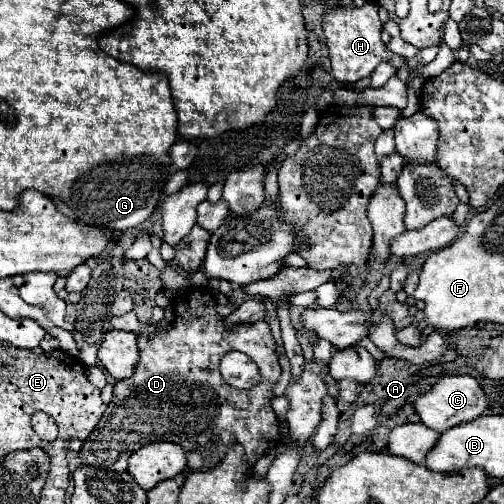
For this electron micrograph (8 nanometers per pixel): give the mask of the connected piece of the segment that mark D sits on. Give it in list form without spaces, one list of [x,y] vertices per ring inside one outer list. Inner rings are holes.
[[[191,286],[173,298],[173,306],[175,306],[175,320],[167,332],[155,338],[139,338],[141,360],[135,366],[135,374],[115,384],[113,400],[107,404],[95,430],[83,442],[81,448],[83,464],[105,468],[111,472],[127,472],[127,460],[133,452],[143,448],[147,442],[167,440],[167,442],[177,442],[185,448],[187,468],[183,476],[189,476],[191,472],[197,470],[207,472],[217,464],[221,464],[227,450],[233,448],[235,444],[245,448],[245,462],[253,466],[271,448],[279,446],[279,440],[283,440],[279,418],[271,408],[273,388],[281,378],[281,366],[275,354],[275,340],[271,336],[269,324],[265,320],[259,320],[255,324],[239,326],[239,330],[225,330],[221,322],[223,318],[215,312],[217,306],[215,294],[209,288]],[[233,350],[245,352],[249,358],[255,358],[255,364],[261,372],[261,380],[257,386],[249,390],[237,390],[223,380],[219,372],[219,362],[227,352]]]

